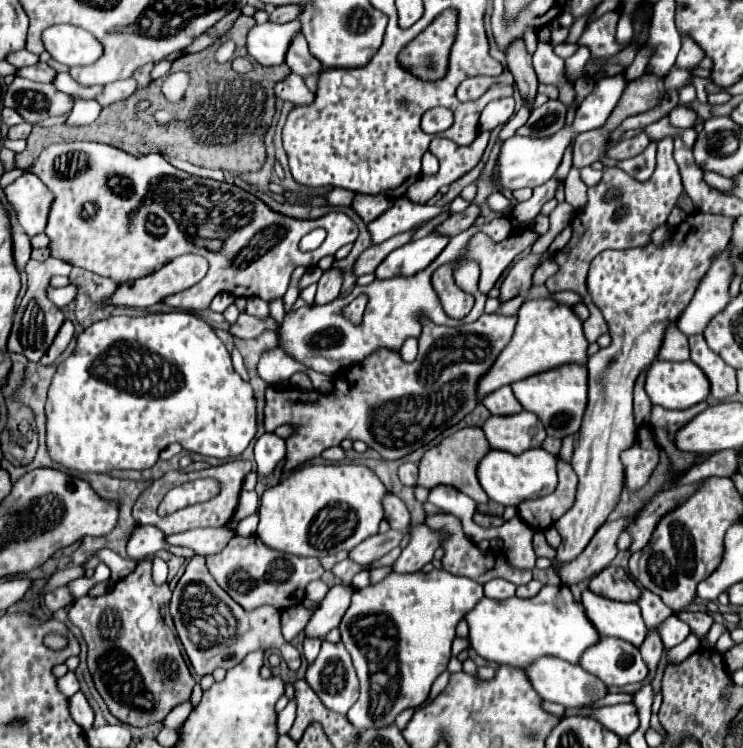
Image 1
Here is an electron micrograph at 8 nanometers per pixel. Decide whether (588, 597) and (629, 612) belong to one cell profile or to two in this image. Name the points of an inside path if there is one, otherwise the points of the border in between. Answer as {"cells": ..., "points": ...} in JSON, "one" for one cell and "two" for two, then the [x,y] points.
{"cells":"one","points":[[613,614]]}

